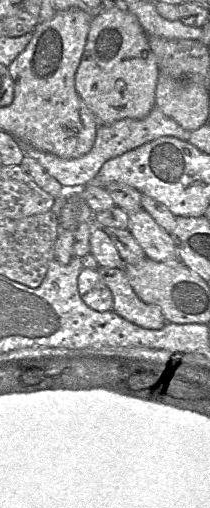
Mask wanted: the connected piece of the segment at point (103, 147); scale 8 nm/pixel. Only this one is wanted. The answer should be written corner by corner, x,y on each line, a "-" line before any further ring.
155,106
151,112
143,119
125,118
114,123
99,123
96,132
96,139
92,149
85,155
74,158
64,159
49,152
41,151
26,142
18,141
25,155
36,159
58,182
66,189
65,194
55,198
53,211
60,221
60,216
64,205
69,199
69,190
80,189
93,180
103,165
110,159
118,157
130,150
138,148
148,142
160,137
175,137
180,140
188,141
190,131
183,129
177,122
168,117
162,110

